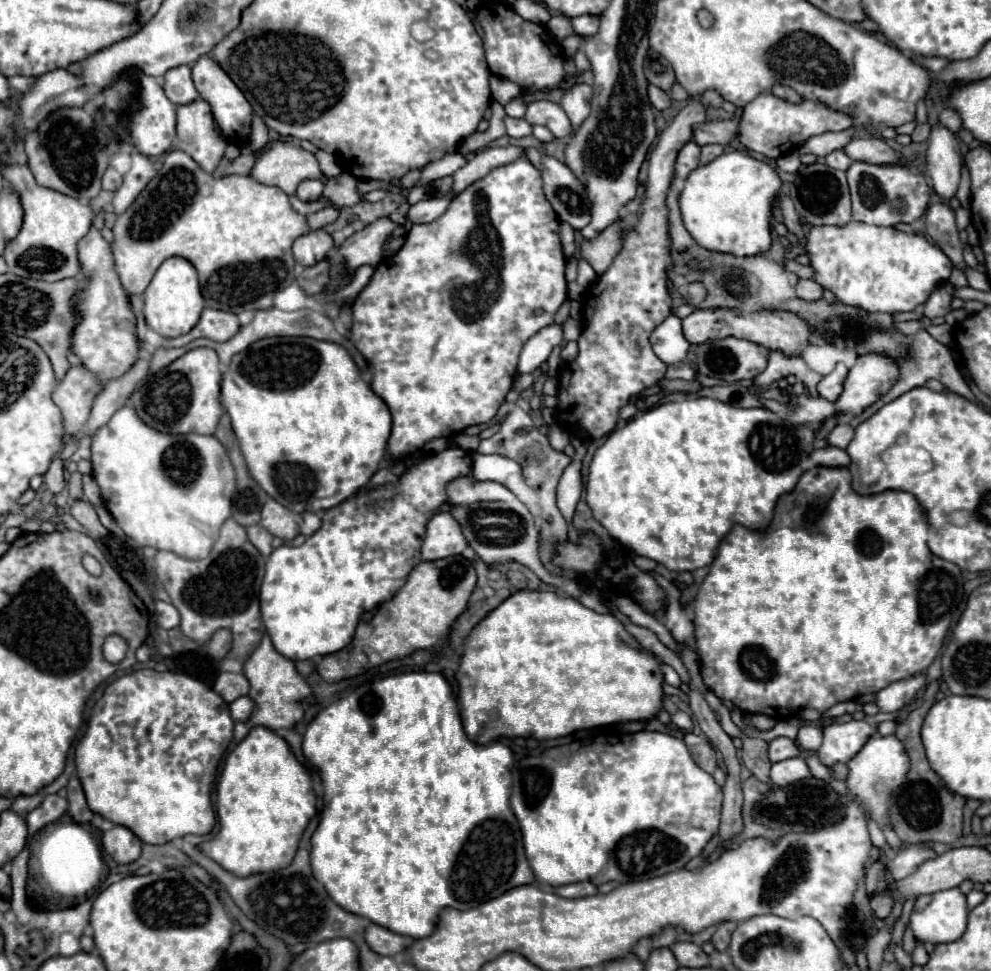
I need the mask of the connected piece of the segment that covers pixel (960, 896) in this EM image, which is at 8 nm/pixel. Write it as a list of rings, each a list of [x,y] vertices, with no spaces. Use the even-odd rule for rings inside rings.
[[[954,887],[930,895],[920,895],[914,903],[914,909],[910,913],[910,929],[918,941],[928,941],[932,945],[938,943],[950,943],[962,937],[968,923],[968,907],[966,907],[966,895]]]

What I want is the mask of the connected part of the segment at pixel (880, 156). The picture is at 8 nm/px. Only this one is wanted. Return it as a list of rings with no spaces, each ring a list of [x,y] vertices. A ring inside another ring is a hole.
[[[880,137],[850,139],[844,147],[844,153],[854,161],[866,161],[866,163],[876,163],[876,165],[888,165],[888,163],[902,161],[900,153],[888,147],[886,141]]]

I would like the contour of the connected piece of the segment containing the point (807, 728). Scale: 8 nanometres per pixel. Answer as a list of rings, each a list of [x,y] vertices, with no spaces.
[[[804,725],[804,727],[800,727],[796,741],[798,741],[798,745],[802,749],[816,751],[822,745],[822,727],[816,727],[816,725]]]

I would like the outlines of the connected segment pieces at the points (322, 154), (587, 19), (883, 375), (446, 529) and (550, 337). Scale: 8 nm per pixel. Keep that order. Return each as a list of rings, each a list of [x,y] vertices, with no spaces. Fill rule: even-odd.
[[[318,151],[316,157],[318,157],[318,163],[320,163],[320,169],[322,169],[328,177],[336,177],[336,175],[342,171],[340,165],[338,165],[336,155],[326,153],[326,151]]]
[[[582,15],[582,17],[572,17],[570,19],[572,29],[582,35],[582,37],[590,37],[592,33],[598,31],[598,17],[596,15]]]
[[[868,353],[858,357],[846,377],[844,391],[836,401],[836,413],[842,419],[862,413],[880,395],[890,391],[890,387],[898,379],[898,373],[900,369],[896,361],[892,357],[886,357],[884,353]]]
[[[436,513],[426,523],[426,533],[418,553],[418,561],[438,561],[442,557],[460,555],[468,547],[460,525],[450,513]]]
[[[548,325],[540,329],[536,335],[532,335],[520,353],[520,363],[518,363],[518,373],[532,373],[538,369],[548,355],[552,353],[554,345],[562,343],[562,327],[560,325]]]

